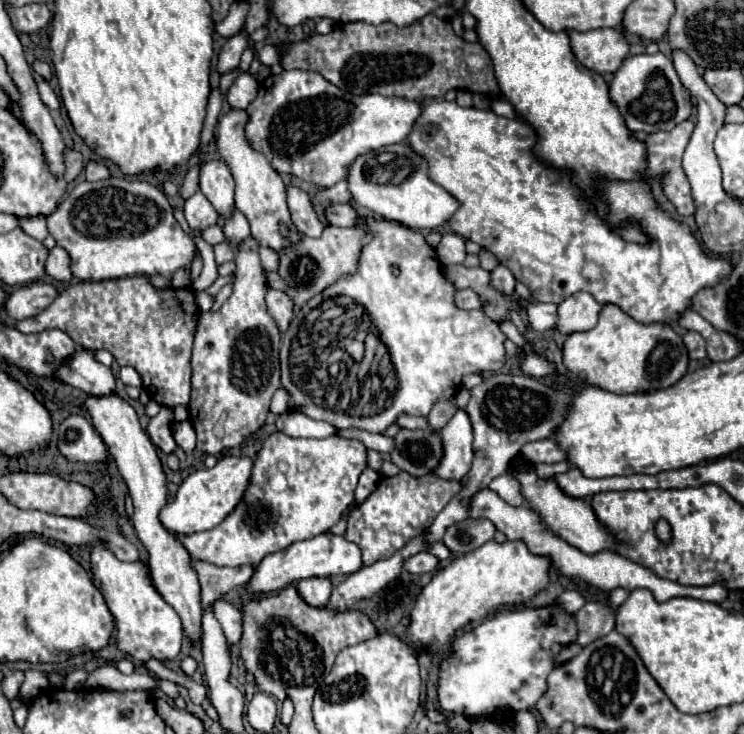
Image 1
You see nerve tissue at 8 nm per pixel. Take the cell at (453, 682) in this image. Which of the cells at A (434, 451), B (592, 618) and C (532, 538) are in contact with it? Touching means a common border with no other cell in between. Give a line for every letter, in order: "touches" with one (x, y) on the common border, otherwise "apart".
A: apart
B: touches (576, 628)
C: apart

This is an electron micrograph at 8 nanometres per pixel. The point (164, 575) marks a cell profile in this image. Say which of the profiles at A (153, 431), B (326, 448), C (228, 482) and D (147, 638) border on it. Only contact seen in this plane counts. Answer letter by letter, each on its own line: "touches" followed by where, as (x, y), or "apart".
A: touches (151, 440)
B: touches (185, 548)
C: touches (161, 521)
D: touches (163, 598)

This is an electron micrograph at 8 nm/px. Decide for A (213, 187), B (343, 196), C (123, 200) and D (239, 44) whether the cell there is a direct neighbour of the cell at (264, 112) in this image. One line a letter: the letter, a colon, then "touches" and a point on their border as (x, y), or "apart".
A: apart
B: touches (333, 184)
C: apart
D: apart

